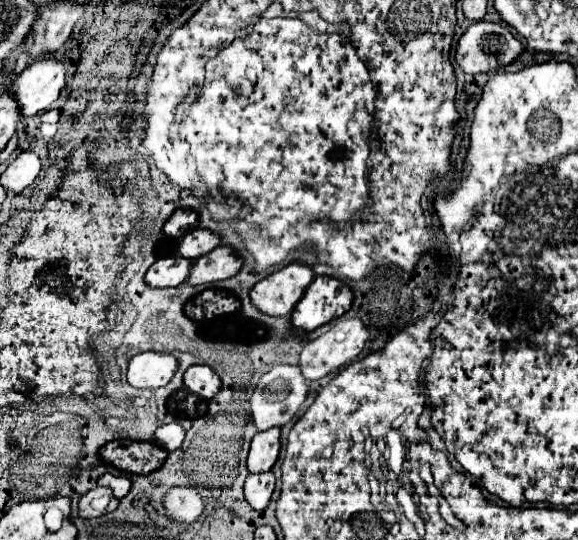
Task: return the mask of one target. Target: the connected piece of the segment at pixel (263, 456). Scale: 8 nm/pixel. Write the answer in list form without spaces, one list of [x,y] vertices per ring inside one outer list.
[[[271,427],[267,431],[257,433],[251,441],[247,469],[251,473],[271,471],[271,467],[277,461],[279,449],[281,449],[281,429],[279,427]]]

